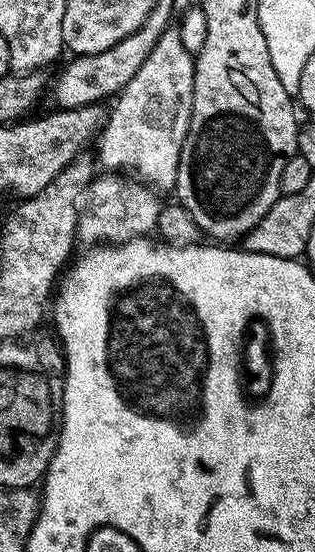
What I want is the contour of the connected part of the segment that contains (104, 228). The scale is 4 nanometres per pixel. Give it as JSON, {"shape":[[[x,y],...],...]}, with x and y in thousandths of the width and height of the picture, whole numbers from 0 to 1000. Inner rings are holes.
{"shape":[[[337,312],[302,321],[273,346],[267,371],[248,389],[244,437],[276,438],[270,444],[295,449],[314,442],[371,442],[422,431],[467,429],[498,411],[521,371],[517,361],[502,359],[511,359],[505,346],[448,326],[413,319],[390,321],[384,313]]]}

